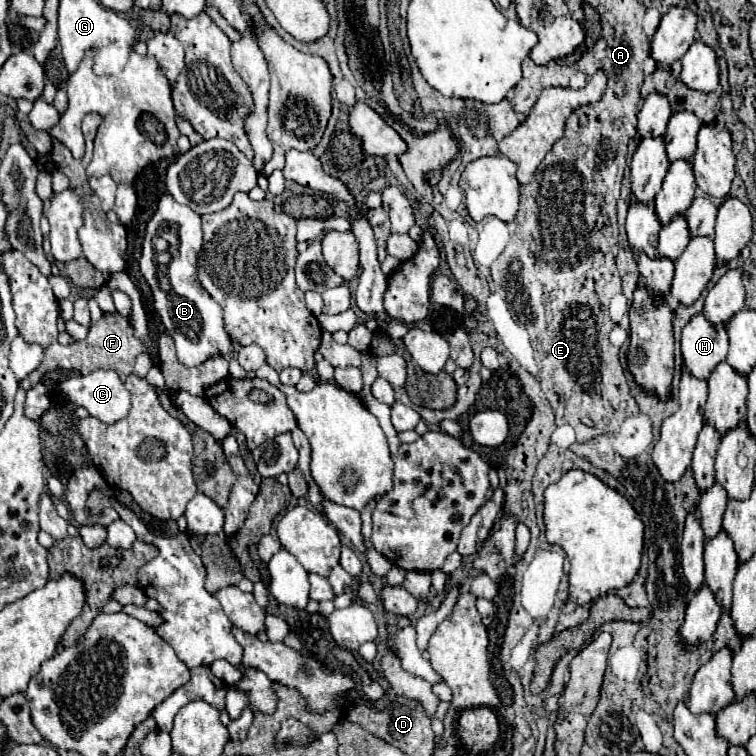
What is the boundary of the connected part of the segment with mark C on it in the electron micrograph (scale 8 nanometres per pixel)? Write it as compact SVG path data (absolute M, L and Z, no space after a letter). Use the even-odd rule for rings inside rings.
M95 370L87 376L73 376L65 382L59 382L59 390L77 406L83 406L93 418L113 424L129 414L131 402L129 402L129 392L125 384L119 380L119 376L113 370Z

